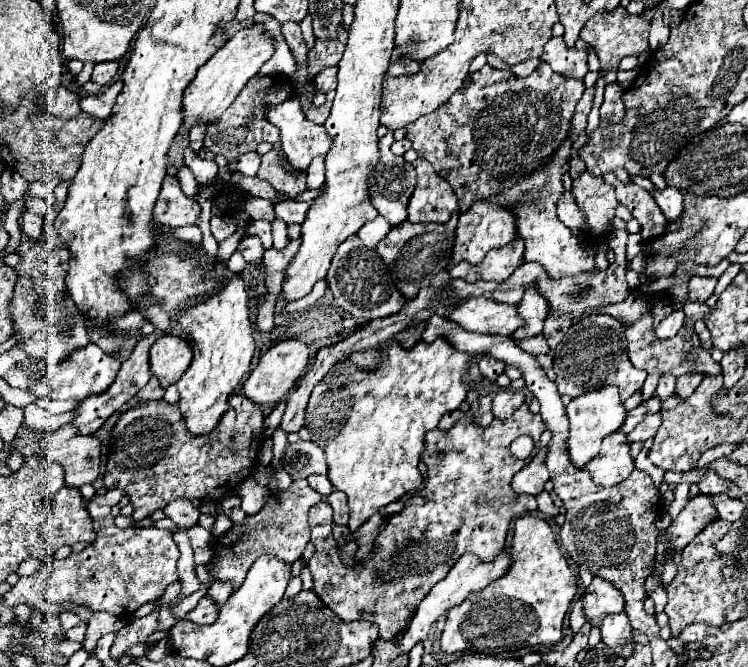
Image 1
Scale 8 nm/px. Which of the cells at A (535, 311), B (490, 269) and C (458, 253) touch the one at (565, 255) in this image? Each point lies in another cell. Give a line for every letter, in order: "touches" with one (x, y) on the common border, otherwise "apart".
A: apart
B: touches (523, 247)
C: touches (498, 204)

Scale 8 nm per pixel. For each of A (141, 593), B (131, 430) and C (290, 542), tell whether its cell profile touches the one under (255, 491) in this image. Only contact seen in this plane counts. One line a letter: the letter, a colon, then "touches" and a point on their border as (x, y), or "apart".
A: apart
B: touches (240, 483)
C: touches (262, 507)

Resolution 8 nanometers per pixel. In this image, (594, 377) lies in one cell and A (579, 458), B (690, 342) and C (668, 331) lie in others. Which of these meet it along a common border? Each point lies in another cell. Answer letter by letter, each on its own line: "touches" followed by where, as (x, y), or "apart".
A: touches (602, 387)
B: touches (632, 362)
C: apart

